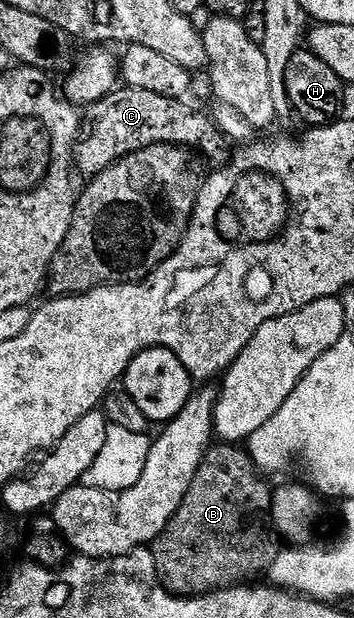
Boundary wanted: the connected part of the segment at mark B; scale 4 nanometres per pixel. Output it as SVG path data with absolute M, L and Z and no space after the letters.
M216 444L204 455L204 463L194 476L190 492L186 492L186 500L182 500L170 524L150 543L158 580L171 594L178 598L197 598L227 586L252 584L267 575L282 546L270 533L265 518L272 513L274 490L263 477L267 478L243 445Z

